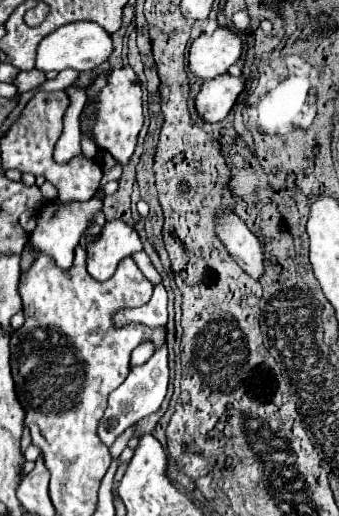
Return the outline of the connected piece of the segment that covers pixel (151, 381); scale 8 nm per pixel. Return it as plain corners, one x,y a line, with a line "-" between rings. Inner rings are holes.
163,345
159,351
153,353
153,357
149,359
153,363
145,363
145,365
137,366
131,369
125,381
111,395
109,395
109,403
107,403
107,411
99,421
99,429
97,435
99,439
111,447
115,443
115,439
129,429
131,425
135,425
141,417
155,413
165,398
167,393
167,383
169,383
169,367
167,367
167,347

